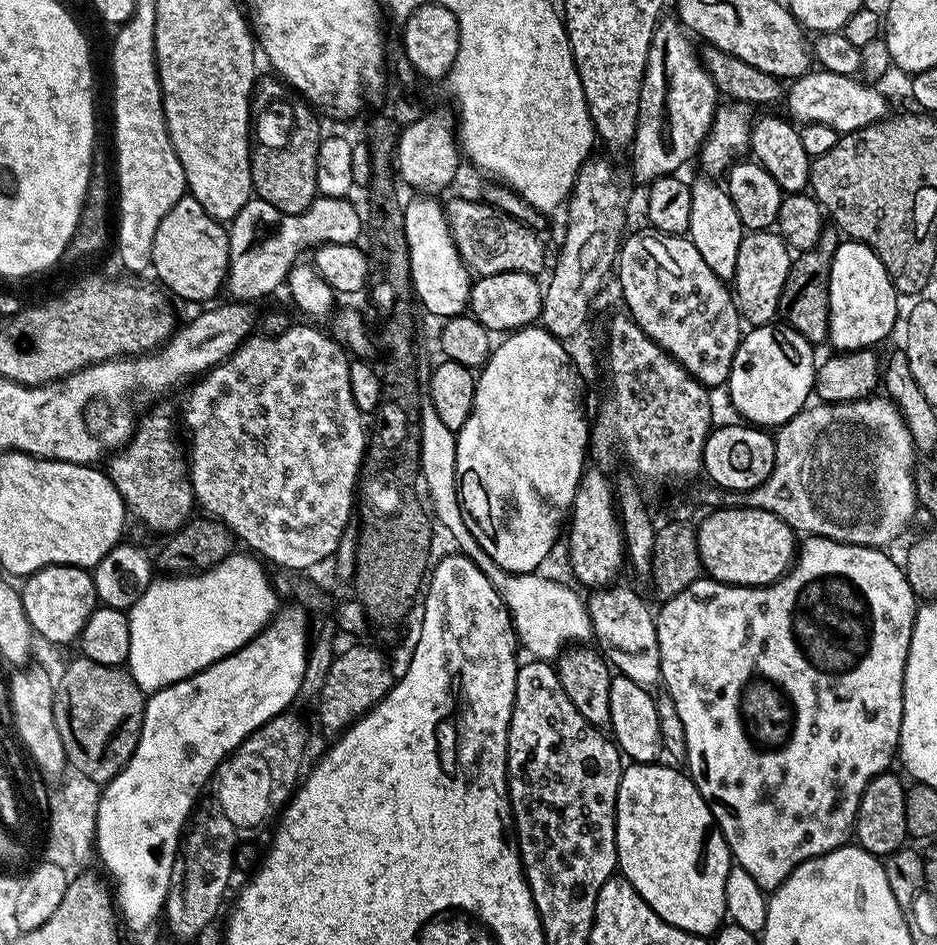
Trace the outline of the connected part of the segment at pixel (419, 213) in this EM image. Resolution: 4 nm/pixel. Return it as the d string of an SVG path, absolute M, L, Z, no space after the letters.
M420 194L415 198L417 200L404 204L406 242L410 250L412 290L415 299L419 307L421 304L432 316L463 316L469 307L468 299L474 283L473 273L469 272L458 254L458 246L454 246L445 205L439 204L436 201L439 199L432 194Z

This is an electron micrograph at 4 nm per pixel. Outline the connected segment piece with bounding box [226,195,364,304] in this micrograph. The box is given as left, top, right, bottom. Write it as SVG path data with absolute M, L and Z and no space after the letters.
M317 195L306 210L296 215L288 215L260 197L254 196L248 200L228 226L230 258L228 259L226 290L231 294L229 297L241 303L255 303L256 300L262 299L285 285L289 271L298 262L296 256L304 250L309 251L311 248L317 248L323 244L348 245L357 243L363 235L364 222L361 211L359 214L357 208L350 201L351 199L347 197L340 199Z

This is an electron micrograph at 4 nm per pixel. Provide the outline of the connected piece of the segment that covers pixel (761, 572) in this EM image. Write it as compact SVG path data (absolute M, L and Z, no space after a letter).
M717 507L696 528L698 554L703 571L711 579L722 584L743 584L745 586L763 586L779 580L792 567L798 555L798 536L792 527L778 514L770 514L761 508Z

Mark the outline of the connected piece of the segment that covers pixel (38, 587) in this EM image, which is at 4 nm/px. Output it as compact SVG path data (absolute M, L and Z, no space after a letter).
M52 564L27 577L23 584L20 597L32 631L39 639L41 636L52 644L68 644L71 640L73 643L98 606L92 572L83 568L72 568L69 564Z

